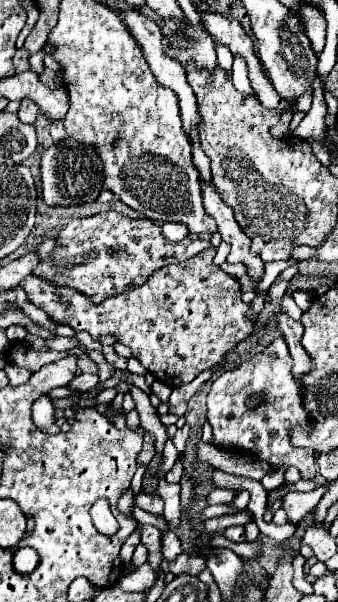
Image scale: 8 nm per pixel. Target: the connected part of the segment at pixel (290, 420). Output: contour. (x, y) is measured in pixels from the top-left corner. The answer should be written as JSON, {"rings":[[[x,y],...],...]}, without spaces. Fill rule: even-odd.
{"rings":[[[276,338],[254,358],[226,368],[212,382],[212,390],[208,394],[208,422],[218,444],[252,454],[270,466],[296,466],[304,480],[312,480],[316,476],[314,452],[308,448],[294,448],[288,436],[290,428],[310,424],[302,406],[298,382],[292,378],[290,366],[292,358],[284,338]],[[254,394],[264,394],[264,404],[258,404],[250,410],[246,400]]]}

